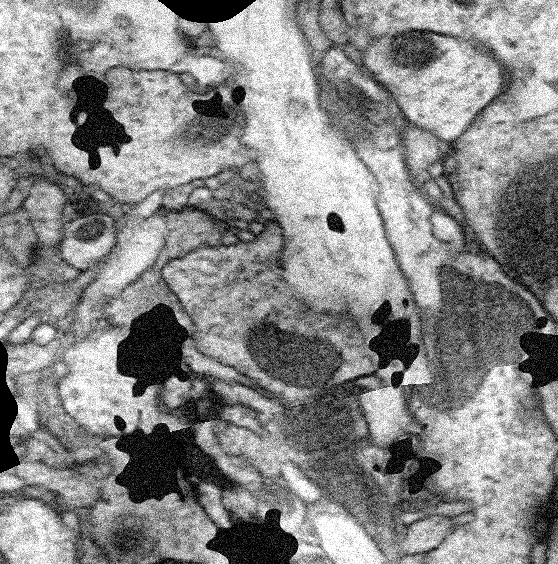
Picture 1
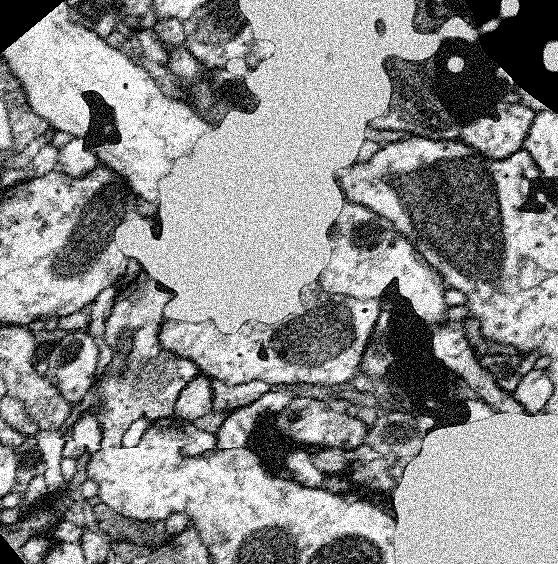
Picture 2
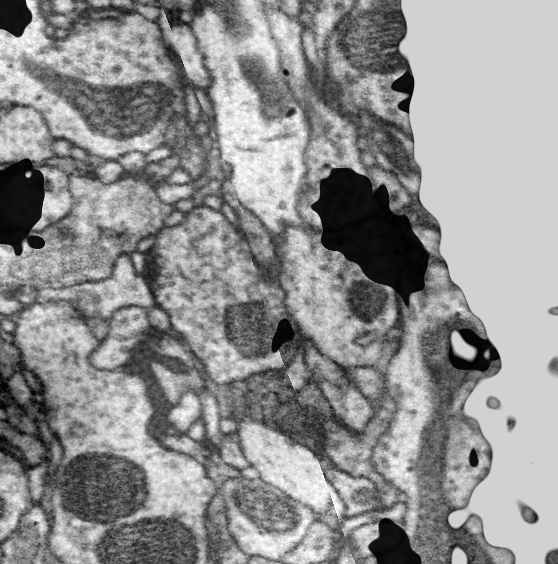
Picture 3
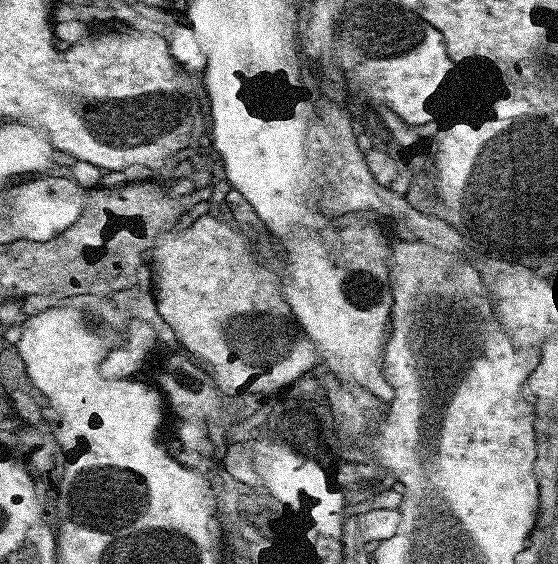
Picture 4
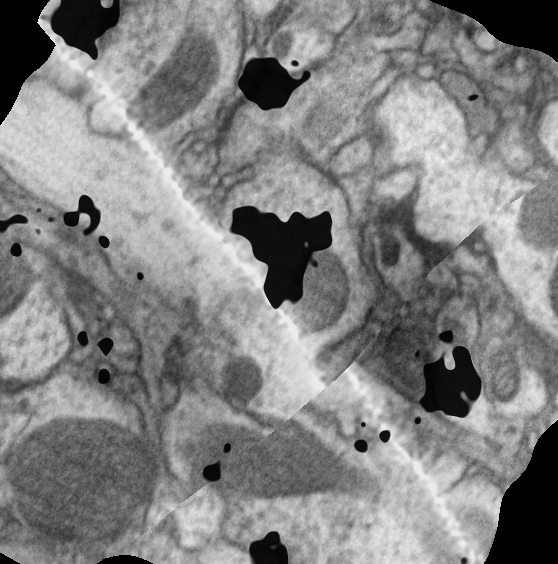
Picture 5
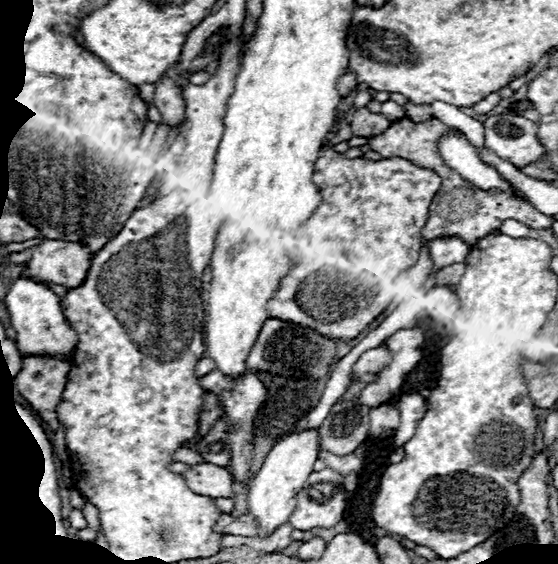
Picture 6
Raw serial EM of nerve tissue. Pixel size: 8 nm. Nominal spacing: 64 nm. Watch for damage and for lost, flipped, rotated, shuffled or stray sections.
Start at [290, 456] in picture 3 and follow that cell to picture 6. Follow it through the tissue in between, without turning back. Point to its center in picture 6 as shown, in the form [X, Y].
[273, 497]

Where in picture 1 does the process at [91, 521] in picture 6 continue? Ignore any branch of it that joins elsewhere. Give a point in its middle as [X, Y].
[536, 559]

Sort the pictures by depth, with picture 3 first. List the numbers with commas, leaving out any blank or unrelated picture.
3, 4, 5, 2, 6, 1

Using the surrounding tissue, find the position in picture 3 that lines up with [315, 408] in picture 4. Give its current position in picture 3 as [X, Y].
[319, 419]

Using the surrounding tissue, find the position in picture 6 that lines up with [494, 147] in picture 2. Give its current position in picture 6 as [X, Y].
[79, 276]

